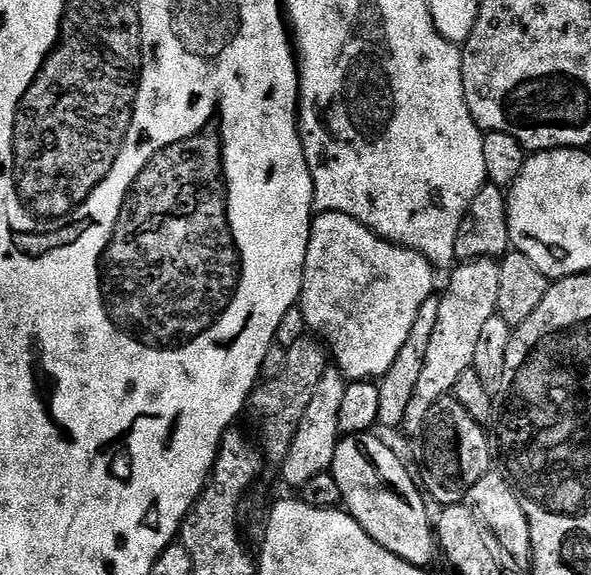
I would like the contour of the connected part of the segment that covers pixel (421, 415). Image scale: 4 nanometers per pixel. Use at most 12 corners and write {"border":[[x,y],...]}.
{"border":[[496,260],[451,273],[417,389],[403,418],[428,409],[473,367],[481,329],[497,315]]}

